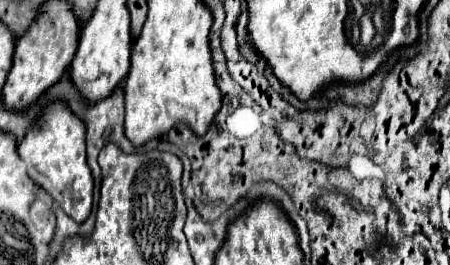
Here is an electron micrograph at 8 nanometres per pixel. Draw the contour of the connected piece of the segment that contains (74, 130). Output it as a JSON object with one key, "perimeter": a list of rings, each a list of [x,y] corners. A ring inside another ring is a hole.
{"perimeter":[[[63,101],[47,103],[35,125],[31,125],[23,141],[19,141],[19,155],[25,161],[27,173],[37,183],[37,187],[45,189],[75,223],[83,223],[83,219],[89,217],[93,201],[93,177],[85,159],[87,125],[69,109],[71,107]]]}

